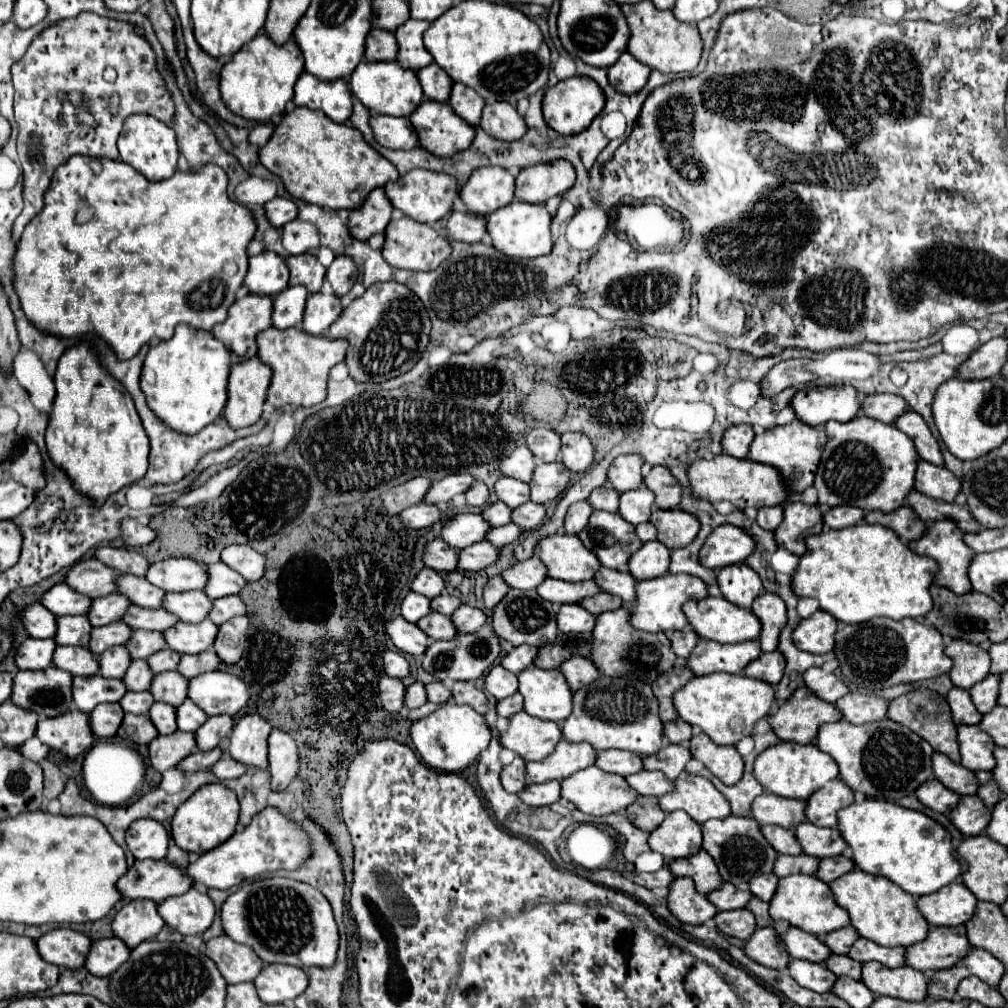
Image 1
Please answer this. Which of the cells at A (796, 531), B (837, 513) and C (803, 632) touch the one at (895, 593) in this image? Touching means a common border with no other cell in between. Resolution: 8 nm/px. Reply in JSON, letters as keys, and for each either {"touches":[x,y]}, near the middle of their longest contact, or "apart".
{"A":{"touches":[808,536]},"B":{"touches":[842,528]},"C":{"touches":[831,615]}}

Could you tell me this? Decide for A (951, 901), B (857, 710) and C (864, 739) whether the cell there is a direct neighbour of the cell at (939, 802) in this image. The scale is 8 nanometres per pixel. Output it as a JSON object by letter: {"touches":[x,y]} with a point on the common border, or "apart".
{"A":"apart","B":"apart","C":{"touches":[921,783]}}

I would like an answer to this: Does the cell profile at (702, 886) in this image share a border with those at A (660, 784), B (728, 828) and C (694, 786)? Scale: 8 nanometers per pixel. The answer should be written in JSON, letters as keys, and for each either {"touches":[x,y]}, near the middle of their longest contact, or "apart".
{"A":"apart","B":{"touches":[715,863]},"C":"apart"}

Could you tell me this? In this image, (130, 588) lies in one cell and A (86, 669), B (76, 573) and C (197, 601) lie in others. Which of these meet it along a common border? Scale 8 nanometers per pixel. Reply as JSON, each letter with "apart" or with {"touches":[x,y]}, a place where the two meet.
{"A":"apart","B":{"touches":[114,582]},"C":{"touches":[161,599]}}

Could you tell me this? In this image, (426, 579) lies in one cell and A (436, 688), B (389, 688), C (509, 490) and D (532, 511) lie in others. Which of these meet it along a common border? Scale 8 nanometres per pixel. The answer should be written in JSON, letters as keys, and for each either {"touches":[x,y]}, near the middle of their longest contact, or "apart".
{"A":"apart","B":"apart","C":"apart","D":"apart"}

